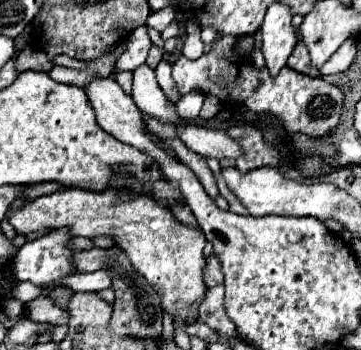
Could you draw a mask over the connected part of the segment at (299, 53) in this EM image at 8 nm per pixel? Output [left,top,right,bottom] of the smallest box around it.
[287,43,319,77]

